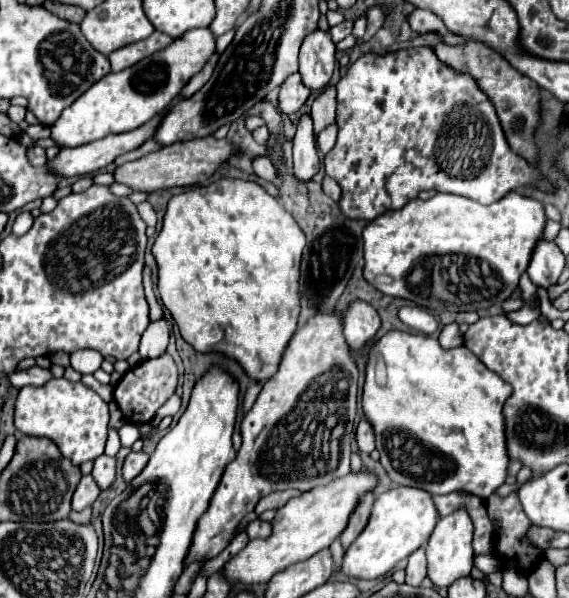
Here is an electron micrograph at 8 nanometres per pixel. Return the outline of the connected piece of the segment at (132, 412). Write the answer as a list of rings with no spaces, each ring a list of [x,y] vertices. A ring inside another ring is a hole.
[[[164,354],[160,358],[152,358],[152,360],[144,360],[138,366],[130,368],[122,380],[118,382],[118,386],[114,388],[114,400],[118,402],[124,420],[130,424],[148,424],[152,422],[152,418],[156,416],[156,410],[174,394],[176,390],[176,382],[178,382],[178,372],[176,372],[176,364],[172,360],[172,356]]]

